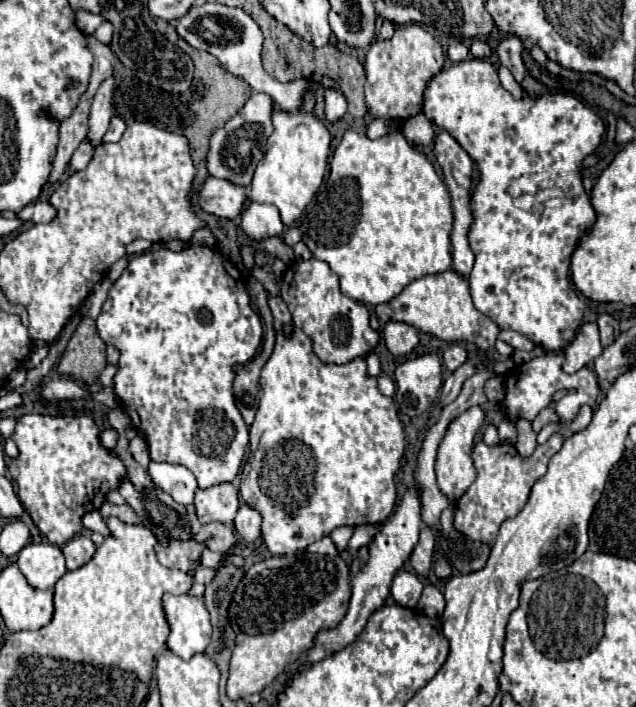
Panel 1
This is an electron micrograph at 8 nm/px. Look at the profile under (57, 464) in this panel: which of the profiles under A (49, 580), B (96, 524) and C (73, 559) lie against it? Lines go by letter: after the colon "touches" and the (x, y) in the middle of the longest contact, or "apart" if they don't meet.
A: touches (52, 543)
B: touches (83, 517)
C: touches (72, 538)

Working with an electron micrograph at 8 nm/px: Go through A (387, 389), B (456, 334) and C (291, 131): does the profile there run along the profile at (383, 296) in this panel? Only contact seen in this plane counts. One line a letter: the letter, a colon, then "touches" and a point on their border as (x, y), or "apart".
A: apart
B: touches (408, 284)
C: touches (320, 188)

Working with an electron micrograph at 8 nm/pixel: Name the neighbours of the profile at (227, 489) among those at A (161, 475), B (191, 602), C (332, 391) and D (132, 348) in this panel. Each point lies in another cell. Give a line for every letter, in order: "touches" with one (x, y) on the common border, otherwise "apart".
A: touches (193, 497)
B: apart
C: touches (238, 493)
D: touches (217, 484)

